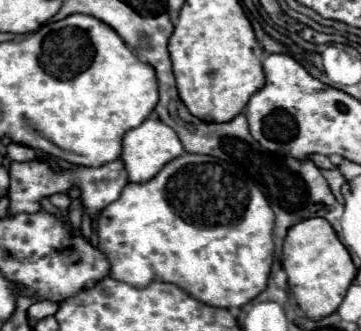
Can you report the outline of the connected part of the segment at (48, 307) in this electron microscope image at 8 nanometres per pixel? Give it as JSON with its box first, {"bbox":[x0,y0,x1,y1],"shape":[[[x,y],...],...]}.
{"bbox":[27,300,59,314],"shape":[[[39,300],[27,312],[29,314],[53,314],[57,308],[59,308],[59,304],[53,300]]]}

